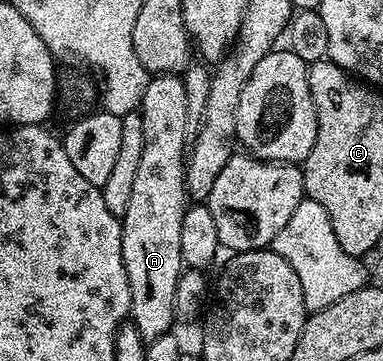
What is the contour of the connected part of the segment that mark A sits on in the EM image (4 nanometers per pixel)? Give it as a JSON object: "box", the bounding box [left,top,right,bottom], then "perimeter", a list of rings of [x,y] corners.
{"box":[120,74,187,341],"perimeter":[[[180,74],[154,75],[139,108],[143,117],[143,158],[135,172],[127,213],[120,216],[123,265],[131,285],[131,322],[148,341],[170,334],[176,311],[176,287],[183,272],[179,241],[187,206],[185,161],[187,158],[187,89]]]}

